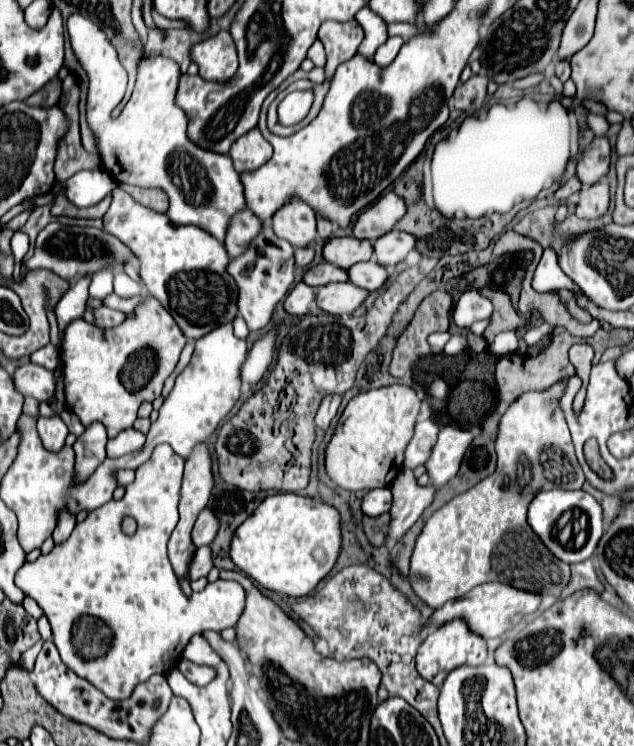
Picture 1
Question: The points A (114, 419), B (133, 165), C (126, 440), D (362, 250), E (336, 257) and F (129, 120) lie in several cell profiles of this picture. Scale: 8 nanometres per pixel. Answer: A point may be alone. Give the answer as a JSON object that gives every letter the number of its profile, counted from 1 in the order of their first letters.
{"A":1,"B":2,"C":3,"D":4,"E":4,"F":2}

